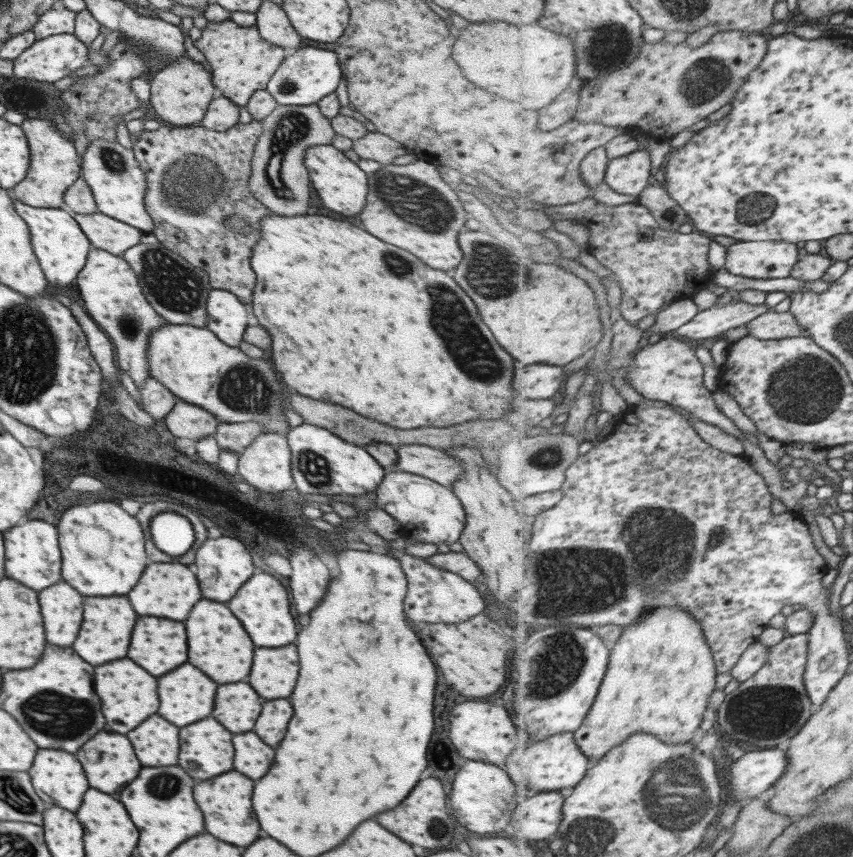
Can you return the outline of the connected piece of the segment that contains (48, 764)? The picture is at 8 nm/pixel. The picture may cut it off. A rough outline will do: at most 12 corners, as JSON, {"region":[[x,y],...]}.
{"region":[[37,750],[31,784],[45,802],[75,812],[89,788],[79,762]]}

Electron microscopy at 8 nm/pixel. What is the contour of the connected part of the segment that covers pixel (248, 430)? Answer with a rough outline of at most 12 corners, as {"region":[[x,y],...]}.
{"region":[[257,421],[219,422],[220,449],[241,451],[264,433]]}

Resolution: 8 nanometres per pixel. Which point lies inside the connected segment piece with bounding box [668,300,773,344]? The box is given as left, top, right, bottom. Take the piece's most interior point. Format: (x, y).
(718, 319)

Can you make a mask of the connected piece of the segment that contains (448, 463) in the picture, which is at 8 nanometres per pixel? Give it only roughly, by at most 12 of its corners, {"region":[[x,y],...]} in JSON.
{"region":[[399,446],[395,466],[445,488],[461,466],[441,450]]}

